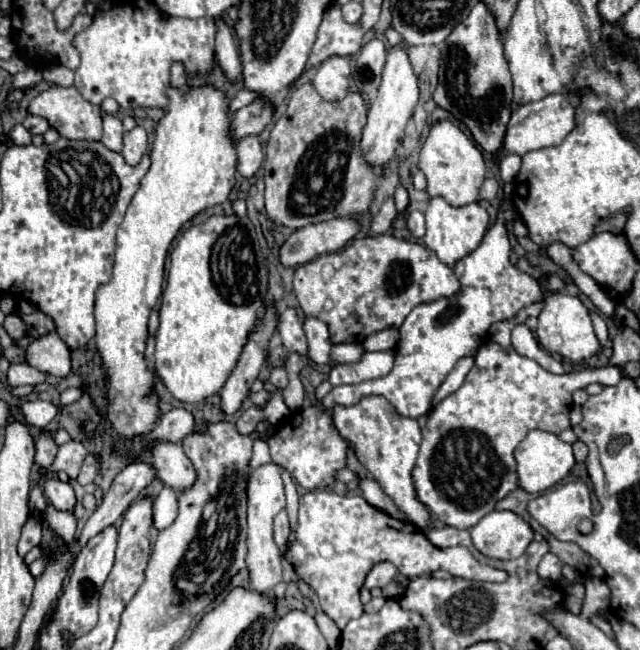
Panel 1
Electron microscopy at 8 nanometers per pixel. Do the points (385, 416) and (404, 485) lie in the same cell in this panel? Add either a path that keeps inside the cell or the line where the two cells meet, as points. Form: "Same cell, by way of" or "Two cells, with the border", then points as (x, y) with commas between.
Same cell, by way of (389, 450), (391, 463), (391, 478)

